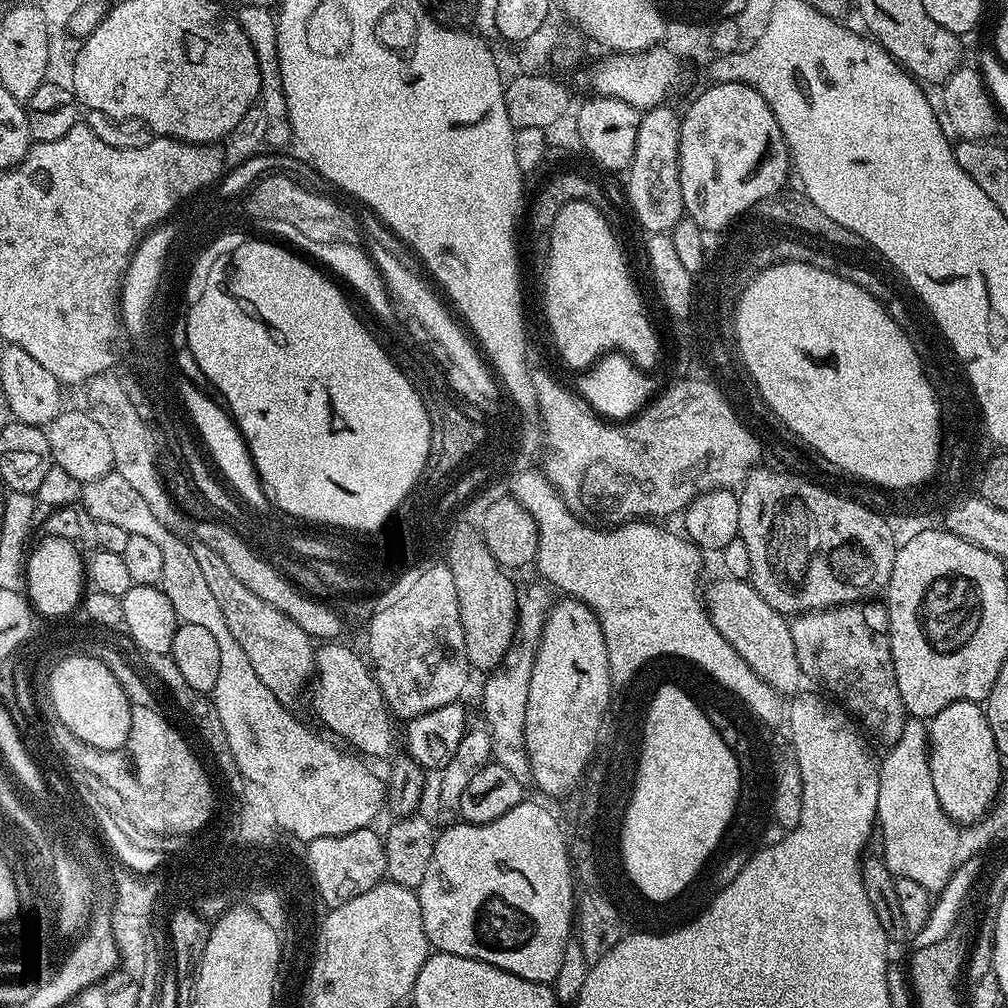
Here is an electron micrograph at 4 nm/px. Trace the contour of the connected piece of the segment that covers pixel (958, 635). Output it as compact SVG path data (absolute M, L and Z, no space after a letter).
M948 572L948 574L932 574L932 580L922 586L922 596L914 608L916 622L922 624L924 644L936 652L938 656L956 656L960 654L972 640L976 640L976 632L982 626L1004 626L998 622L998 614L990 614L984 610L984 594L980 592L980 584L964 574Z

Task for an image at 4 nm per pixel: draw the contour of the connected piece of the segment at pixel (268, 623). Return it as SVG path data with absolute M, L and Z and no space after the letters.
M196 542L191 547L206 578L206 586L210 586L218 607L222 609L222 618L226 618L230 634L234 634L238 646L246 650L246 658L250 658L250 666L254 666L254 674L258 674L262 686L266 686L274 698L278 698L285 706L291 706L296 695L309 687L314 676L317 649L313 637L308 636L306 630L298 626L298 622L286 618L282 610L270 606L270 602L262 602L254 590L246 590L246 586L242 586L242 582L230 574L226 562L222 562L210 546Z

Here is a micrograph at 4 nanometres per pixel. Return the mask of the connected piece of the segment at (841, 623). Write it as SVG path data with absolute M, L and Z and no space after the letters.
M880 602L825 608L822 612L801 612L791 617L790 627L801 673L807 679L809 676L810 679L817 680L825 688L825 693L833 692L837 696L835 699L861 725L864 723L884 746L891 746L898 742L898 738L902 738L906 713L902 694L898 694L898 678L894 674L892 643L888 637L888 609L883 603L876 603Z

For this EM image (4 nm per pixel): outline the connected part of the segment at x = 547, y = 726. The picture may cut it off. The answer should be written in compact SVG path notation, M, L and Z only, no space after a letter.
M560 598L548 609L544 629L540 635L540 646L536 650L536 661L530 674L530 686L526 689L526 750L532 767L533 785L537 785L548 796L567 797L572 780L580 776L588 752L592 752L592 741L609 715L612 704L612 671L606 654L606 638L595 614L580 600Z

